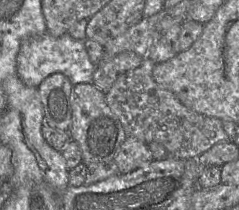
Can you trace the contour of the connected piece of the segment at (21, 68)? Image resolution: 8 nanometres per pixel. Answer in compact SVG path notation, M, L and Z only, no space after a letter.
M48 32L40 36L25 38L17 55L17 73L22 82L37 88L43 80L54 73L62 73L68 77L72 85L93 83L96 67L90 61L85 48L85 40L72 38L69 33L53 37Z

